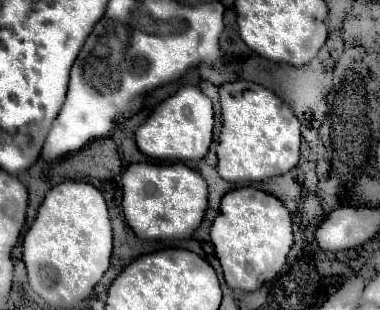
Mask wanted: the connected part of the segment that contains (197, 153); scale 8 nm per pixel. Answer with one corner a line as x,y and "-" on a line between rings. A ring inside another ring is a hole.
182,86
166,98
136,130
136,144
142,154
156,160
202,160
212,144
214,112
210,98
198,86

